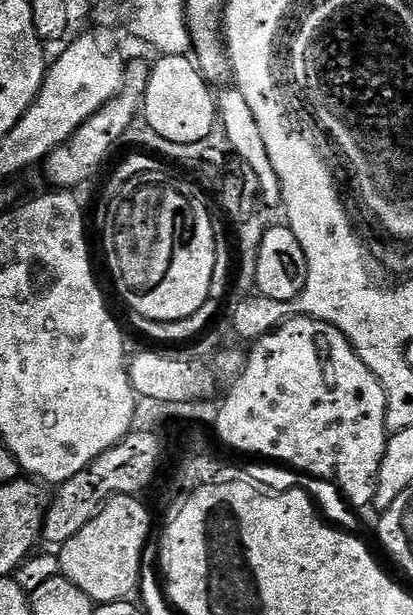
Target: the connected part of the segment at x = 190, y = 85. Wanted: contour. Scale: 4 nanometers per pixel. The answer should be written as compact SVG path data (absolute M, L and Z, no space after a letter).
M191 55L187 56L160 56L157 64L151 65L152 73L146 86L144 95L144 106L142 109L142 119L145 124L149 124L162 138L170 138L170 142L196 146L218 128L218 100L214 95L204 75L196 66L196 61Z

